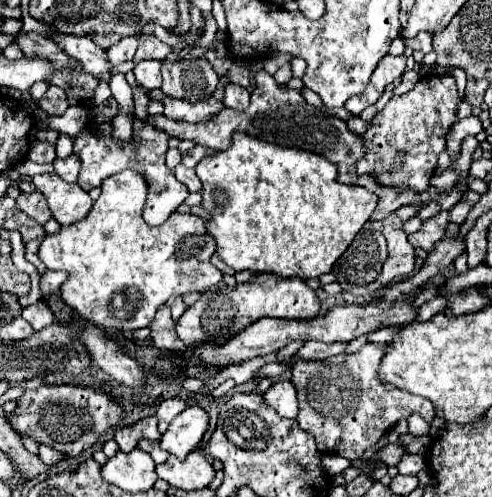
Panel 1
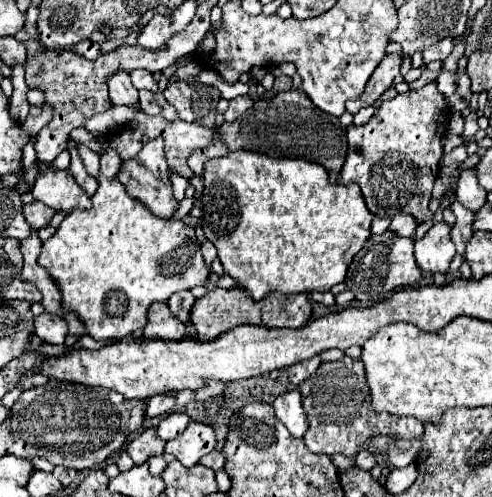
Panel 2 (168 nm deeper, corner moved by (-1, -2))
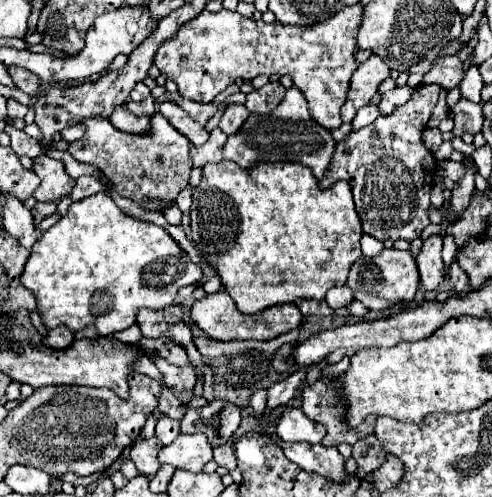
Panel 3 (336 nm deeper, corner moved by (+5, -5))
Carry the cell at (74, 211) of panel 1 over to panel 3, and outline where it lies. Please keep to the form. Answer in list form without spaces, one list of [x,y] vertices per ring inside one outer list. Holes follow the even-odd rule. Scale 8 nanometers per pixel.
[[[37,156],[33,158],[33,172],[41,178],[41,184],[33,192],[37,202],[53,202],[71,194],[75,180],[65,172],[63,162],[47,156]]]

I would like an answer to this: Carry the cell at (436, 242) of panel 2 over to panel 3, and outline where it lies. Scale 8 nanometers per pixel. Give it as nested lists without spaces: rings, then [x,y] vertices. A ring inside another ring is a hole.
[[[429,236],[423,242],[423,248],[419,252],[417,260],[417,268],[421,274],[421,286],[425,290],[437,290],[437,286],[445,280],[445,264],[441,260],[441,246],[443,246],[443,238],[437,236]]]

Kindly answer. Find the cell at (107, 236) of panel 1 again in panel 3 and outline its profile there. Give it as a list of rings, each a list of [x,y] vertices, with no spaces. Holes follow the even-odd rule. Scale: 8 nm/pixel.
[[[99,192],[85,200],[73,202],[67,214],[33,244],[31,256],[23,268],[21,284],[37,298],[37,312],[45,328],[65,324],[69,330],[79,332],[85,326],[95,326],[99,336],[125,330],[135,324],[141,308],[163,310],[175,302],[183,286],[195,284],[201,278],[201,268],[177,246],[177,242],[157,224],[139,222],[115,206],[109,194]]]

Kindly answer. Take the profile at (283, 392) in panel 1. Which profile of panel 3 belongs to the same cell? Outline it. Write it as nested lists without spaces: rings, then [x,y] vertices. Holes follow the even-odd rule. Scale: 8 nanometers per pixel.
[[[285,408],[277,424],[277,436],[285,442],[321,444],[325,438],[325,426],[307,418],[301,408]]]

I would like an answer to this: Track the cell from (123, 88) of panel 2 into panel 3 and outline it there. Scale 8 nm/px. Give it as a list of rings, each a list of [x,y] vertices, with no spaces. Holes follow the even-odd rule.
[[[117,106],[109,120],[111,120],[111,124],[117,126],[117,130],[121,130],[121,132],[129,132],[129,134],[144,134],[151,131],[150,117],[135,116],[135,114],[131,114],[129,110],[125,110],[123,106]]]

